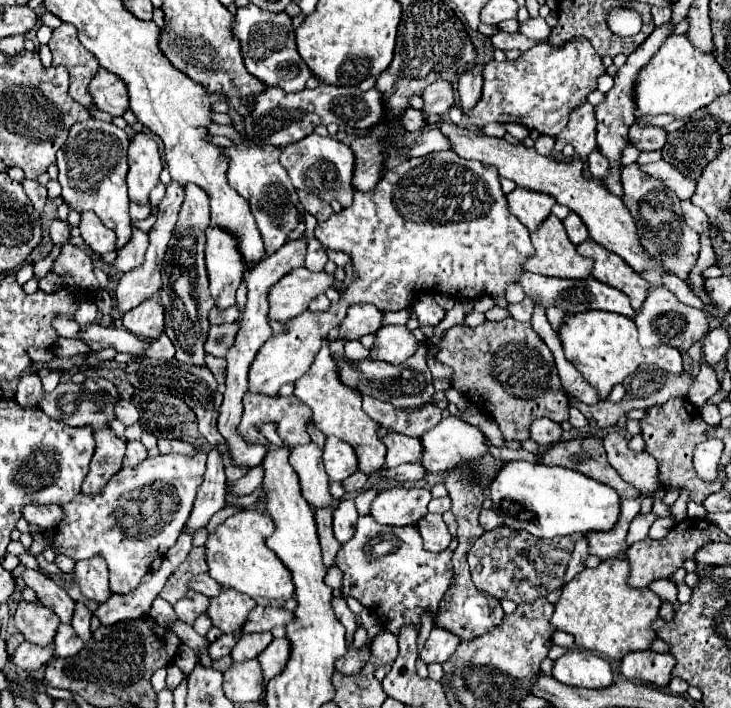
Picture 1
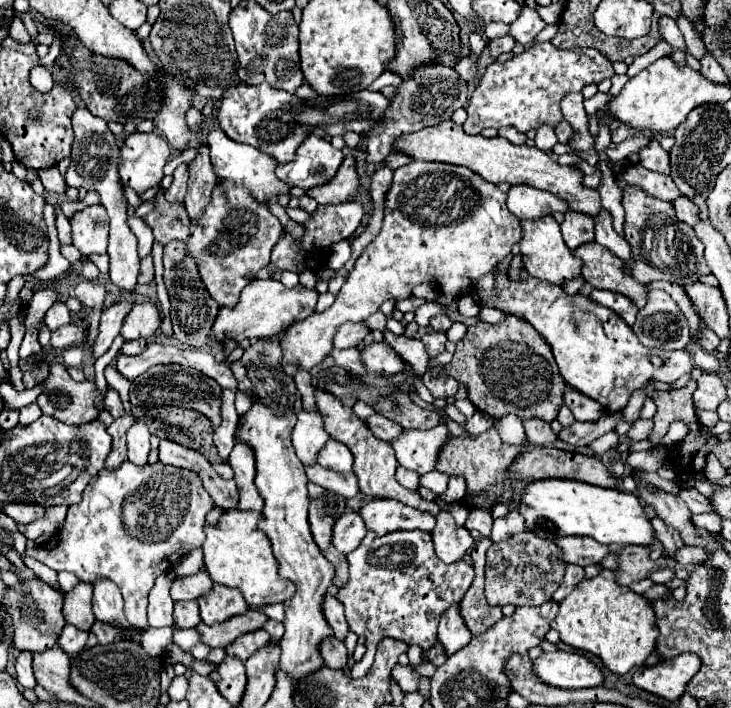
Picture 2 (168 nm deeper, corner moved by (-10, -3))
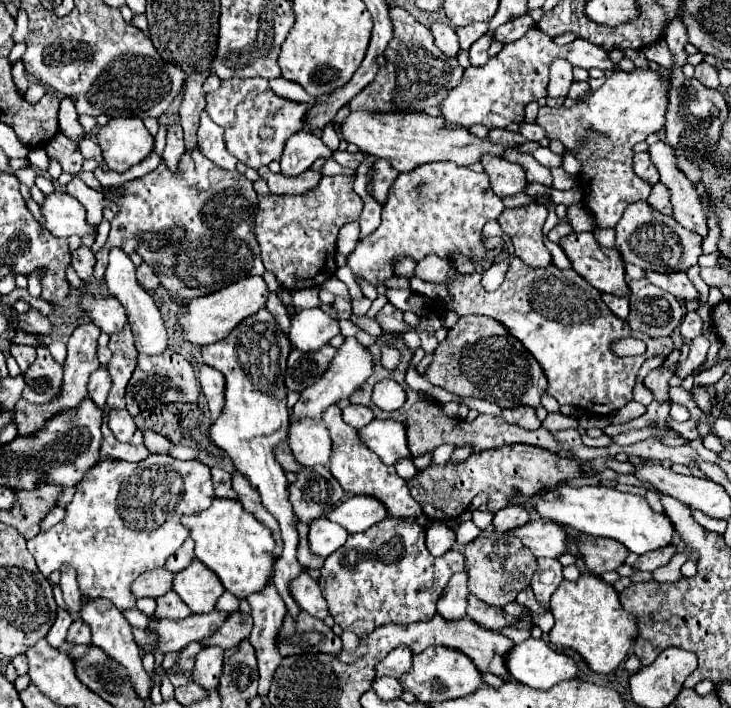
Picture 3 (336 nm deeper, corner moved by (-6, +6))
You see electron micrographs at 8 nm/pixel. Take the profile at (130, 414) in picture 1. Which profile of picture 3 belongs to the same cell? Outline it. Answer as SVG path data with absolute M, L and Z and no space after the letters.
M96 369L92 373L92 377L88 379L88 395L100 409L104 409L104 405L106 405L108 391L110 391L110 375L108 375L108 371L106 369Z

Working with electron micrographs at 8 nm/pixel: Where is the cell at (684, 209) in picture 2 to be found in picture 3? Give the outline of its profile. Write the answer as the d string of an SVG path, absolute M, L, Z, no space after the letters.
M656 183L656 185L652 187L652 193L650 193L650 197L648 197L646 201L648 201L648 205L652 205L656 211L666 213L666 215L672 215L670 193L668 193L668 189L664 189L662 183Z

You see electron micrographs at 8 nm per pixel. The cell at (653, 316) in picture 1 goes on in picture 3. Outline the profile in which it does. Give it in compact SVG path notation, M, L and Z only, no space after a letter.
M634 279L630 287L628 325L650 337L670 335L684 317L684 307L668 291L652 285L646 279Z

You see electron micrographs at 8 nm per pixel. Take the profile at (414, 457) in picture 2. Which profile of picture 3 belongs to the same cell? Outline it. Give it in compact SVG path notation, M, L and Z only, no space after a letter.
M374 419L370 425L364 425L360 429L360 441L386 465L394 465L402 457L412 457L406 445L406 427L392 419Z

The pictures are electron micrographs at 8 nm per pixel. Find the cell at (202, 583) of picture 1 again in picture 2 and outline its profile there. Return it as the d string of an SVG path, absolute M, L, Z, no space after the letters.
M198 572L192 576L184 576L184 578L176 578L170 590L172 600L196 600L200 598L200 594L208 594L208 590L214 586L214 582L210 580L208 572Z

